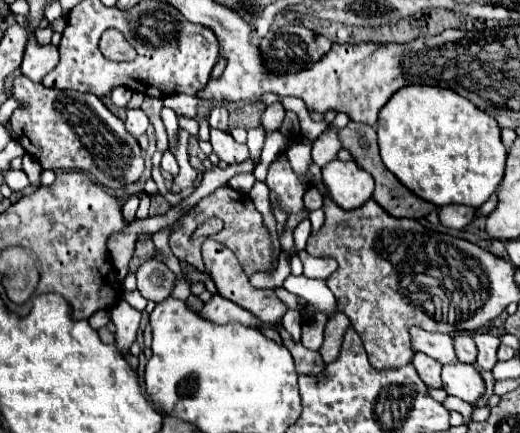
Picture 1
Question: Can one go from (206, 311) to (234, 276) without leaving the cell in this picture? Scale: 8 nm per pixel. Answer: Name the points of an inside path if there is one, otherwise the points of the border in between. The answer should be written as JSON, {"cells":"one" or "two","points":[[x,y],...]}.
{"cells":"two","points":[[219,293],[221,296],[231,300],[231,302],[241,306],[241,308],[245,308],[251,314],[254,314],[259,322]]}

